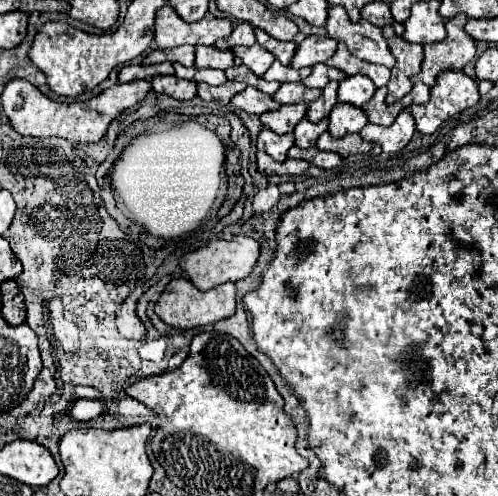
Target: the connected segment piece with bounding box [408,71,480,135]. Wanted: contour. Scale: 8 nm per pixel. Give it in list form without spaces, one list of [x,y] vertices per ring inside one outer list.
[[[444,71],[432,87],[430,101],[422,105],[422,115],[420,105],[410,105],[408,111],[416,121],[416,131],[432,135],[440,123],[472,105],[478,105],[478,101],[480,93],[474,79],[470,79],[464,71]]]

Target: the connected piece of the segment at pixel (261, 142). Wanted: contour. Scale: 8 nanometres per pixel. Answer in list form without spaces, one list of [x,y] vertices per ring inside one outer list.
[[[262,129],[260,135],[258,135],[258,141],[256,141],[256,149],[258,151],[264,151],[268,153],[274,161],[284,161],[288,155],[288,149],[294,145],[294,133],[284,133],[284,135],[278,135],[270,129]]]

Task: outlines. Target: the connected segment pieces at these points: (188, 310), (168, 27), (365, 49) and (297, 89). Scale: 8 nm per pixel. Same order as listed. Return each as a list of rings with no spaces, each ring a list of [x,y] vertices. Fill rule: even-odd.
[[[172,279],[156,303],[156,315],[170,327],[194,329],[208,323],[216,323],[234,315],[236,311],[236,287],[234,283],[222,283],[210,291],[198,291],[188,279]]]
[[[168,5],[156,11],[154,41],[158,49],[172,49],[178,45],[214,45],[216,39],[226,39],[232,33],[228,19],[216,19],[212,15],[198,23],[184,23],[176,11]]]
[[[338,5],[328,9],[326,31],[328,31],[328,37],[336,41],[344,41],[346,47],[352,51],[352,55],[356,55],[358,59],[384,65],[388,69],[392,69],[396,63],[396,59],[388,49],[386,39],[382,37],[382,31],[372,23],[366,23],[364,19],[360,19],[358,23],[352,23],[346,11]]]
[[[282,83],[272,99],[276,99],[282,105],[300,103],[300,101],[310,103],[312,101],[312,99],[298,99],[298,101],[294,101],[294,97],[316,97],[318,99],[320,97],[320,89],[308,89],[304,83]]]

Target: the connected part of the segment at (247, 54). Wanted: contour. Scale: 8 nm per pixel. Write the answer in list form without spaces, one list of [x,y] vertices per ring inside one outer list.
[[[252,45],[252,47],[234,47],[230,49],[236,57],[240,57],[240,61],[250,67],[256,75],[264,75],[266,69],[272,65],[274,55],[270,55],[270,51],[266,51],[260,45]]]

